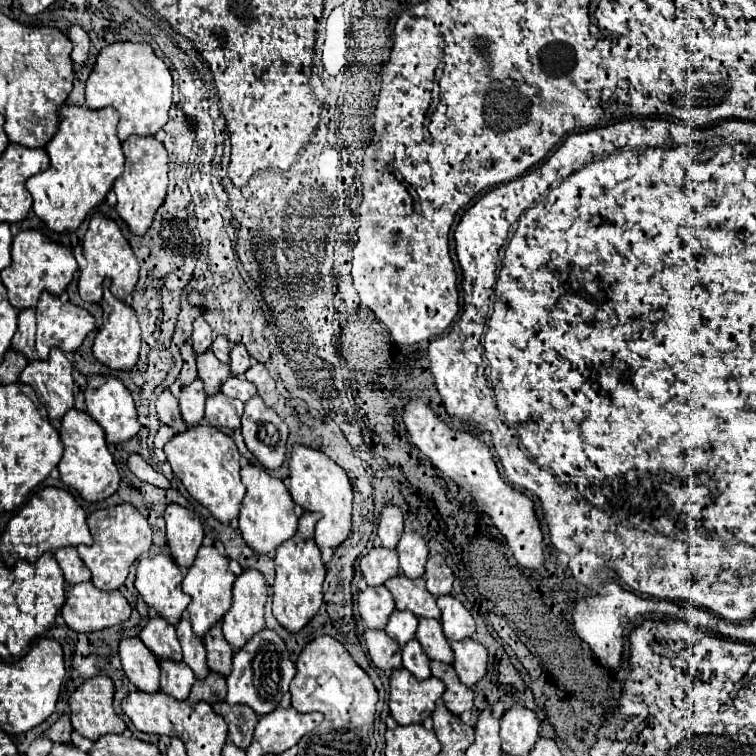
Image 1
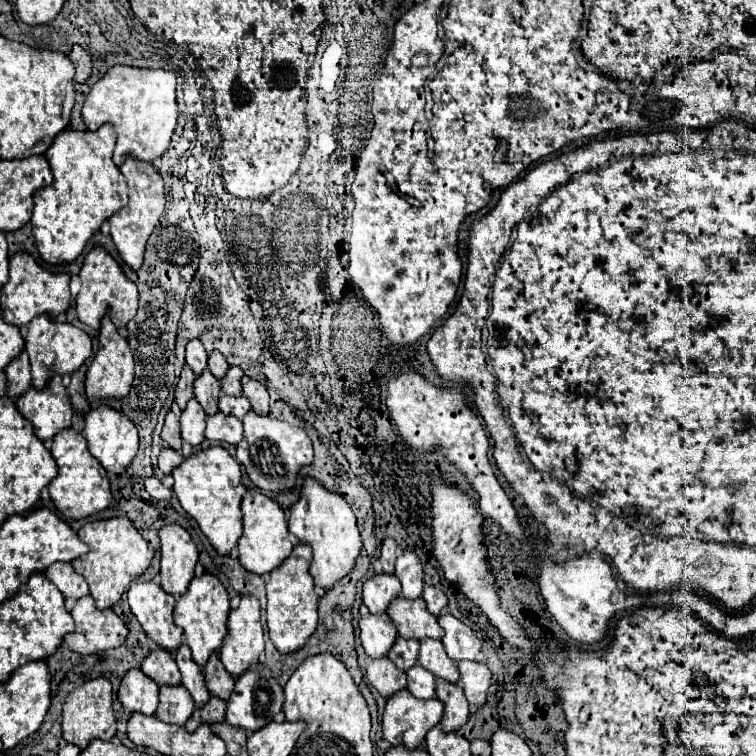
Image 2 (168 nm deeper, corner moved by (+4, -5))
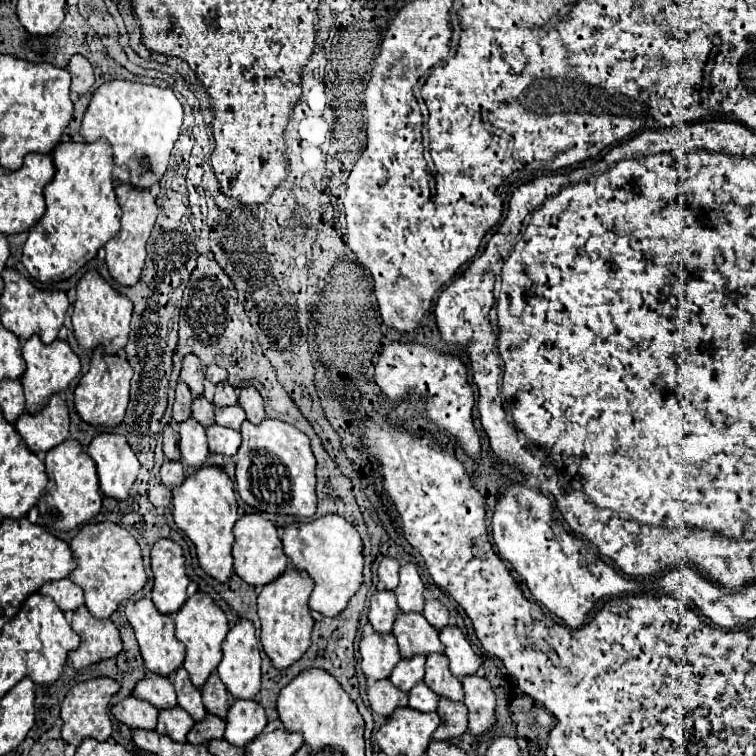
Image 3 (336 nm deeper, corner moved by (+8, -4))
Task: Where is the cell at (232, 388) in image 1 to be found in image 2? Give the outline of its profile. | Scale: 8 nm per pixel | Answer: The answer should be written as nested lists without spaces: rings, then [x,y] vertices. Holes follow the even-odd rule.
[[[220,395],[220,411],[224,415],[234,415],[238,419],[242,419],[248,411],[250,411],[250,401],[242,395],[242,397],[228,397],[228,395]]]

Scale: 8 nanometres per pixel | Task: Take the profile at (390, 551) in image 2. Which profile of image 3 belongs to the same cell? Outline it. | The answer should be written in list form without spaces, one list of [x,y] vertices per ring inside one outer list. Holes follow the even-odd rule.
[[[386,556],[378,566],[378,578],[388,590],[398,586],[398,568],[400,568],[400,562],[392,556]]]

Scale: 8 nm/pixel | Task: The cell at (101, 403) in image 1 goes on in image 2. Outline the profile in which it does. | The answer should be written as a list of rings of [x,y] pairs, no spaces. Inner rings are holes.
[[[110,407],[92,409],[86,415],[84,437],[88,441],[90,453],[100,461],[100,465],[108,473],[114,473],[114,475],[122,475],[138,453],[138,431],[136,431],[134,423],[128,423],[128,417],[124,417],[122,413],[110,409]]]

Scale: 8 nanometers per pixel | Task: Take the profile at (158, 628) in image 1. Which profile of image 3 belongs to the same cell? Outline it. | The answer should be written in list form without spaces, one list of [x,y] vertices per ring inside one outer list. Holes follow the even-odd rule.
[[[148,672],[134,688],[138,698],[152,702],[156,708],[172,708],[176,706],[176,692],[168,676]]]

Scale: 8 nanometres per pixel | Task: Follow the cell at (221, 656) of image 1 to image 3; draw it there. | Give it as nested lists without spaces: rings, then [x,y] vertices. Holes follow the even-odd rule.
[[[216,672],[210,674],[210,678],[204,682],[202,686],[202,700],[204,700],[204,706],[210,714],[216,714],[220,718],[224,718],[230,702],[232,702],[232,696],[228,694],[226,686],[222,684],[220,676]]]

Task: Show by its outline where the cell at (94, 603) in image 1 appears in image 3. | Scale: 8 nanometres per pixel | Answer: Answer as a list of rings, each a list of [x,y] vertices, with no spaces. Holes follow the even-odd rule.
[[[80,606],[72,616],[72,628],[80,636],[80,646],[68,654],[70,664],[80,670],[104,658],[114,658],[122,650],[120,632],[114,622],[96,620],[86,606]]]

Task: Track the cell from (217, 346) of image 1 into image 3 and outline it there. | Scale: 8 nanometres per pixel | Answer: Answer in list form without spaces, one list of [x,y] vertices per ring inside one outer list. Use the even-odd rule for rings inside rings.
[[[210,364],[206,366],[206,378],[212,382],[212,384],[218,384],[218,382],[224,382],[226,380],[226,370],[220,368],[218,364]]]

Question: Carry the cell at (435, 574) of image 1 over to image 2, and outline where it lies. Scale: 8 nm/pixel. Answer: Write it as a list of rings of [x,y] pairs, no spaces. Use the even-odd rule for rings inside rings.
[[[426,585],[426,587],[424,587],[424,595],[422,595],[422,599],[426,601],[428,611],[430,611],[432,615],[440,617],[440,613],[442,613],[444,607],[446,607],[446,595],[444,595],[440,589]]]

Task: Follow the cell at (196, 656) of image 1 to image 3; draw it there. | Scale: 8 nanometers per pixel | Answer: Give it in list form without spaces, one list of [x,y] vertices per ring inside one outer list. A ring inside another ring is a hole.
[[[180,666],[174,674],[174,688],[176,688],[176,694],[178,694],[178,704],[194,718],[194,720],[200,720],[204,718],[206,714],[206,708],[202,704],[202,696],[200,696],[200,690],[190,682],[190,676],[186,672],[184,666]]]

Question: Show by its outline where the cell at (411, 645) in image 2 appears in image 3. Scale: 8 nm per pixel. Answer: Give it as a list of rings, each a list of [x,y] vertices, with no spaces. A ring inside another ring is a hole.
[[[416,654],[412,658],[402,658],[396,668],[390,674],[390,680],[394,686],[398,686],[400,690],[408,692],[412,686],[416,686],[416,682],[420,682],[424,678],[424,656]]]

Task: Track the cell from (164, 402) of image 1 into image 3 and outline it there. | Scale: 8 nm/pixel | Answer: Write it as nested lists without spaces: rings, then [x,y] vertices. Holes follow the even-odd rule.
[[[166,426],[164,428],[164,454],[170,460],[180,460],[180,448],[178,448],[178,432],[174,430],[174,426]]]

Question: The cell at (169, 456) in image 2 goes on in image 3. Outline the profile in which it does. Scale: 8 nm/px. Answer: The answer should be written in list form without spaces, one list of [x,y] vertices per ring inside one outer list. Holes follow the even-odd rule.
[[[164,460],[162,468],[160,468],[160,478],[162,478],[162,484],[166,486],[178,486],[180,482],[184,482],[184,470],[182,470],[182,464],[176,462],[176,460]]]

